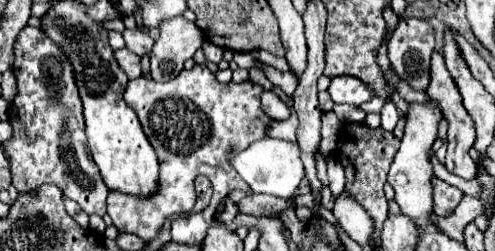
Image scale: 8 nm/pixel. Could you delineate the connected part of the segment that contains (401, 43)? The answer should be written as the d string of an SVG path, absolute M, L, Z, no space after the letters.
M421 18L399 20L389 40L389 60L395 74L407 80L419 92L425 92L429 84L433 50L435 50L435 36L427 20Z

